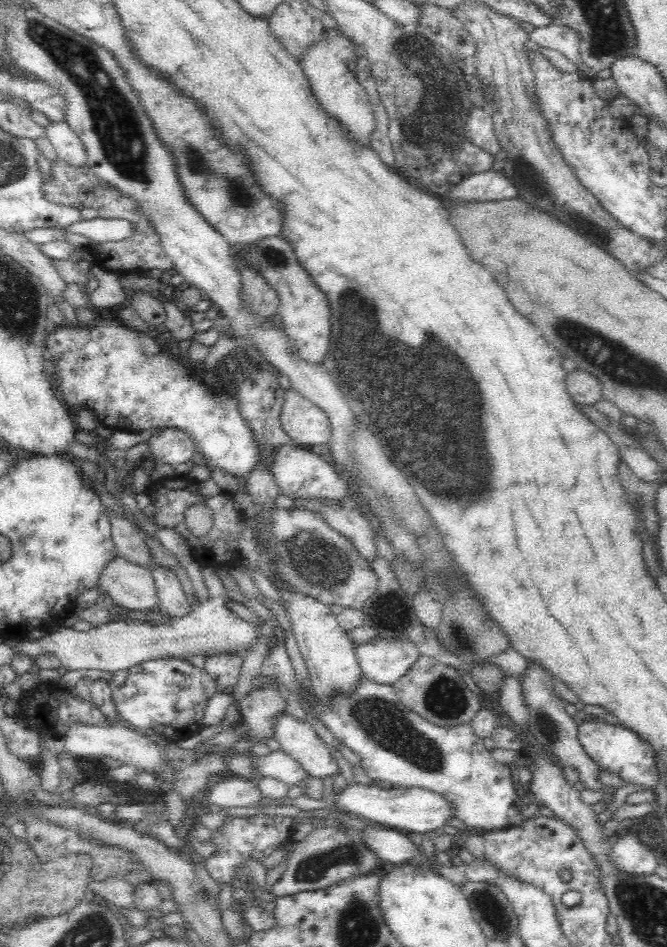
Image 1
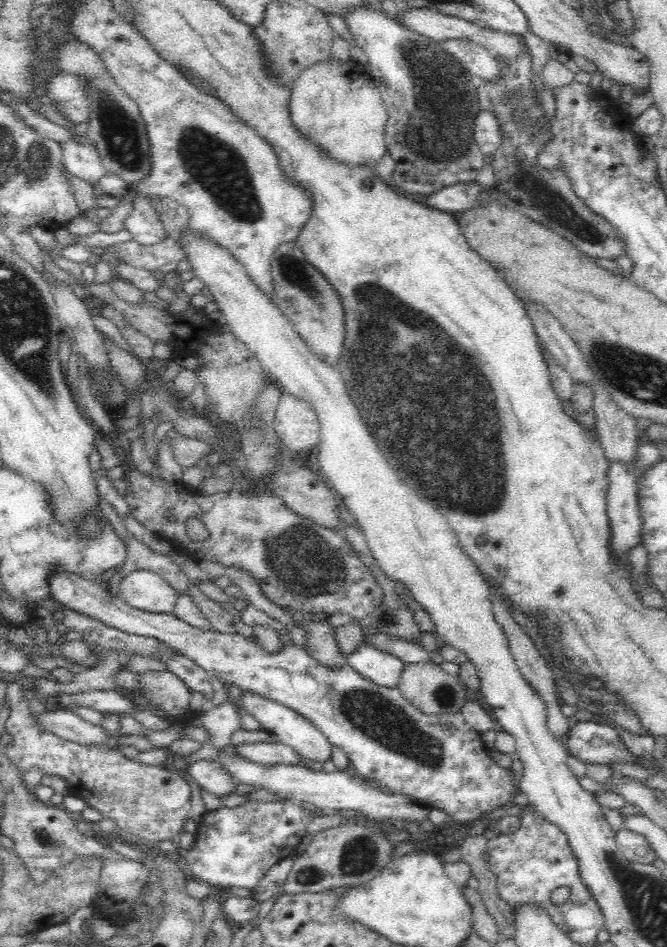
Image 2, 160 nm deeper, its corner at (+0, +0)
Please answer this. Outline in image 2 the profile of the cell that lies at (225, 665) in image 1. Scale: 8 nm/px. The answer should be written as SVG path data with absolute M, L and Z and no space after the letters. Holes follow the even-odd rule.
M224 702L207 712L202 712L202 722L210 734L210 742L206 742L200 750L186 758L172 756L170 758L172 763L181 766L185 764L183 760L188 760L188 758L216 761L216 757L224 749L224 746L231 744L232 733L241 728L240 717L230 702Z

